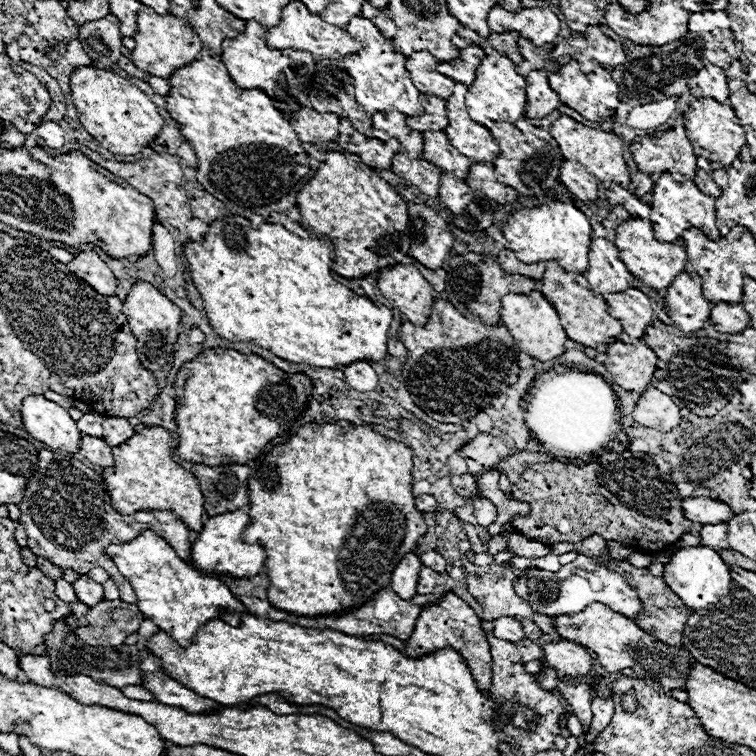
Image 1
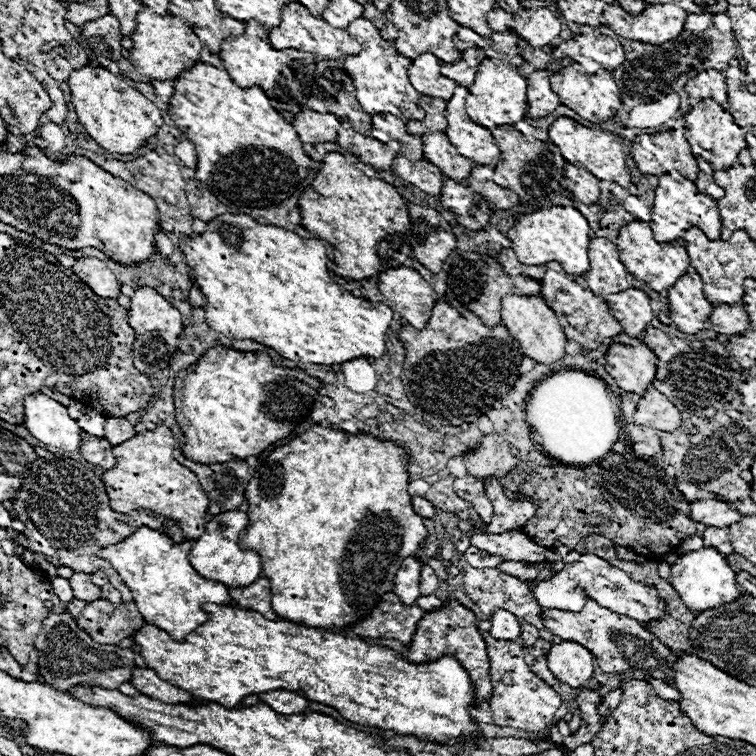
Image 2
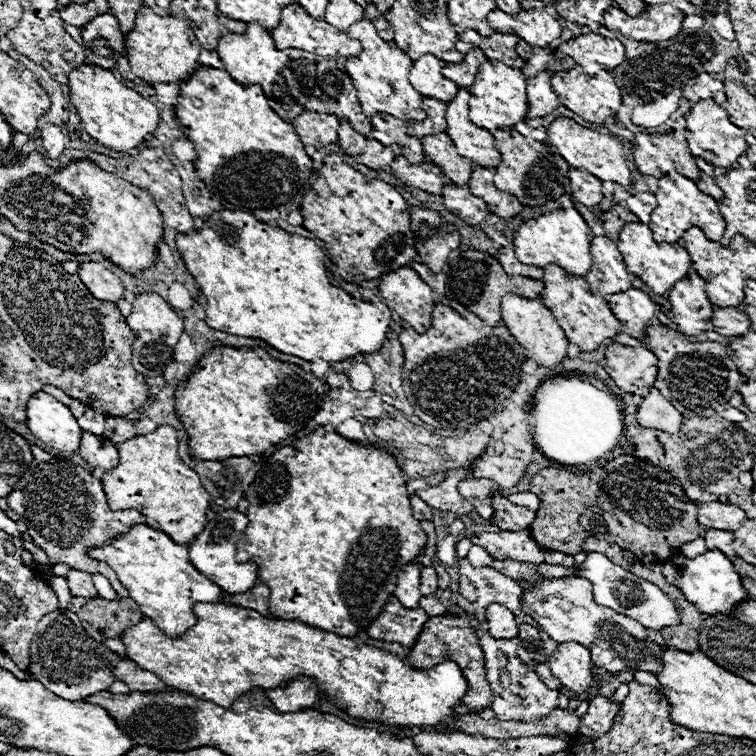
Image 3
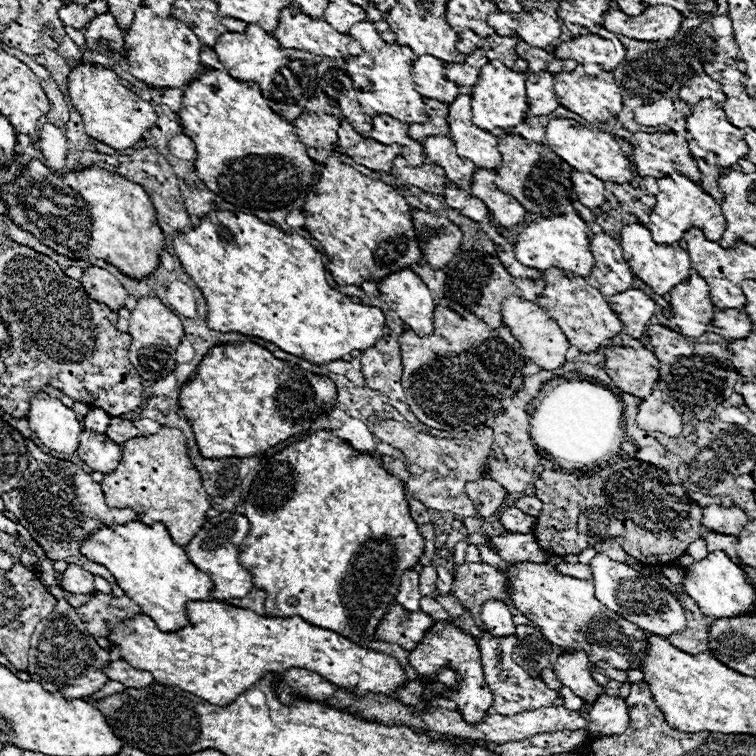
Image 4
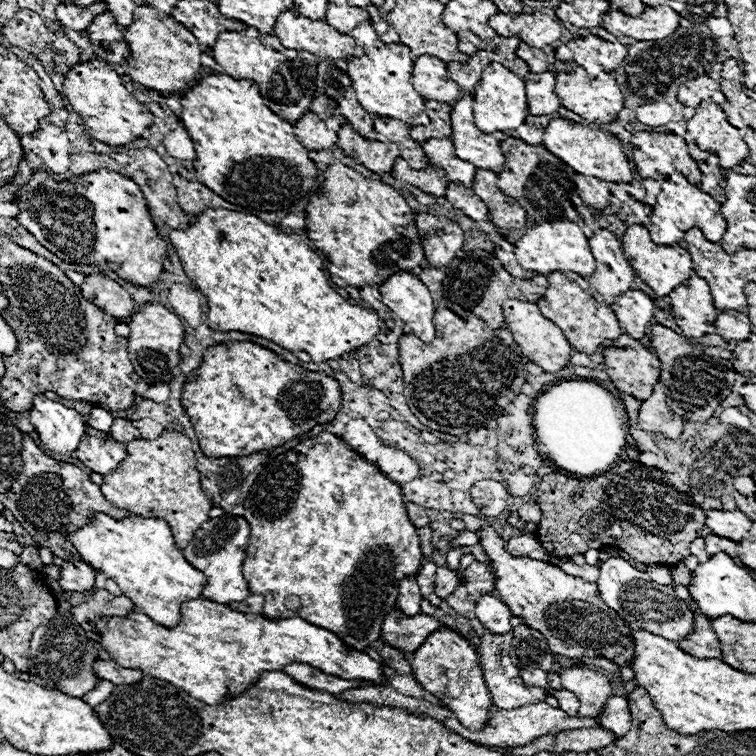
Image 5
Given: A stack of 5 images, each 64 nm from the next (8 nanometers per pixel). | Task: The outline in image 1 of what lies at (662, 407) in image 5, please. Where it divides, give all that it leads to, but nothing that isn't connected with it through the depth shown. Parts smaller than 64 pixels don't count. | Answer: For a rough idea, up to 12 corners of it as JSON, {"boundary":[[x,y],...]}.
{"boundary":[[652,384],[636,402],[638,424],[670,432],[680,408]]}

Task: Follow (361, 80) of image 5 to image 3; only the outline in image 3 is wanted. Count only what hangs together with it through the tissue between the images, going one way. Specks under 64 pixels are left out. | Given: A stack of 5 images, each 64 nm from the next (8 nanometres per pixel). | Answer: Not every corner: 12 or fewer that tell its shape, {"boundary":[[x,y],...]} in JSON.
{"boundary":[[370,20],[348,30],[346,60],[362,112],[424,120],[412,60]]}

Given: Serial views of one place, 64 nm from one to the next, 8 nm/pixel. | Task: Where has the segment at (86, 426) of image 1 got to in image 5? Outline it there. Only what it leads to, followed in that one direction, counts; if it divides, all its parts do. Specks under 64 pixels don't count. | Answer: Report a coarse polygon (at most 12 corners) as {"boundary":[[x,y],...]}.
{"boundary":[[92,408],[88,426],[108,432],[114,416],[108,410]]}

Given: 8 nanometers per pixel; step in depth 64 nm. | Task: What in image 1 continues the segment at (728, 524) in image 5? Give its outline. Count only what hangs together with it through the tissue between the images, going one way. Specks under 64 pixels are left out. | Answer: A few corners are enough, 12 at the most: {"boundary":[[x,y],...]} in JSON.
{"boundary":[[684,498],[686,518],[720,524],[734,518],[728,504],[712,498]]}

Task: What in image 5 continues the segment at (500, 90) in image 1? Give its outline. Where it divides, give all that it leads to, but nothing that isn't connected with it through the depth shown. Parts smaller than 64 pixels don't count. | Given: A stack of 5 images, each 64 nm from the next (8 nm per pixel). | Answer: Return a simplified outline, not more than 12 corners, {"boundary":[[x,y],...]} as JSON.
{"boundary":[[498,62],[472,92],[474,124],[516,130],[528,116],[524,80]]}

